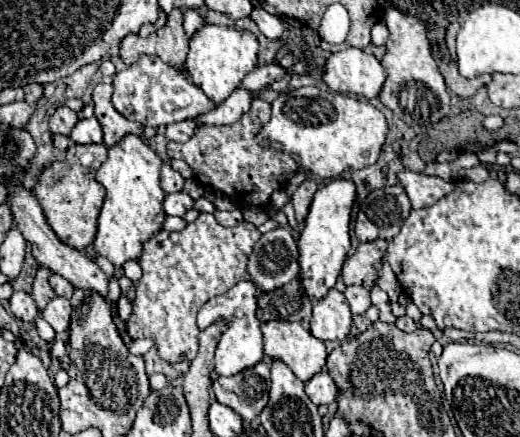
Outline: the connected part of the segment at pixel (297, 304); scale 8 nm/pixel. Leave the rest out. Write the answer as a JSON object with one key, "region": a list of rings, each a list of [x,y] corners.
{"region":[[[295,278],[283,288],[267,292],[259,298],[257,318],[261,322],[267,322],[267,320],[303,322],[303,326],[307,328],[311,320],[311,308],[313,308],[313,302],[307,296],[303,296],[299,278]]]}

